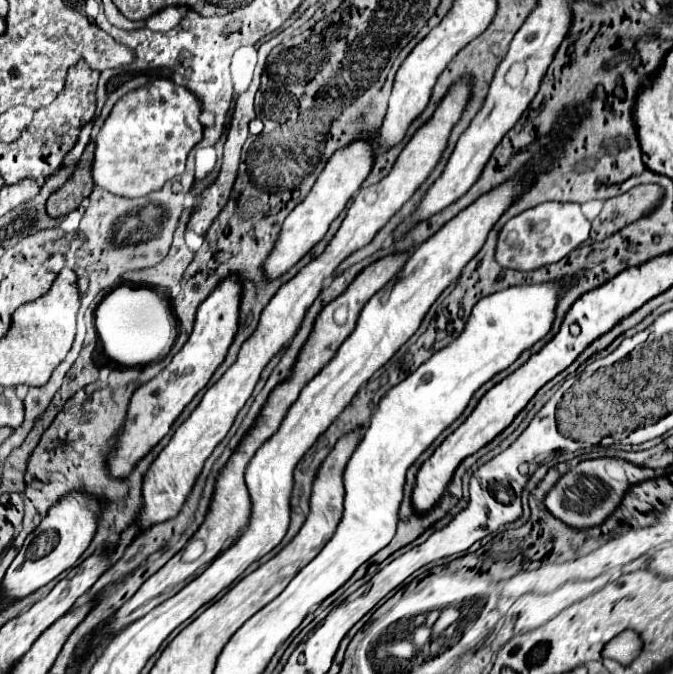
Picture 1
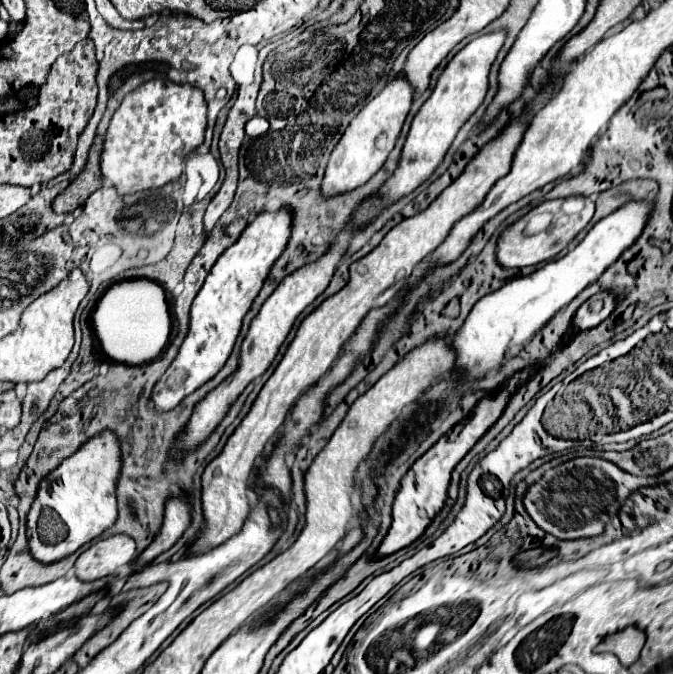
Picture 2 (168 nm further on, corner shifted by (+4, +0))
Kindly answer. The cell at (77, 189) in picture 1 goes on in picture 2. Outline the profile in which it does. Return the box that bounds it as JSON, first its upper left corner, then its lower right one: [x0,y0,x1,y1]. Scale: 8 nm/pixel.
[54,135,102,213]

